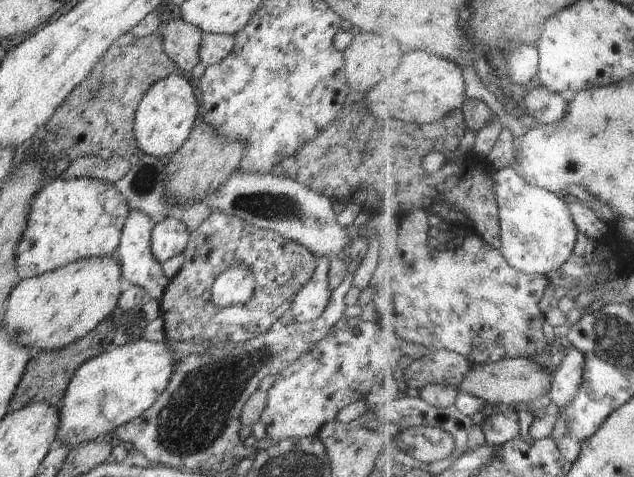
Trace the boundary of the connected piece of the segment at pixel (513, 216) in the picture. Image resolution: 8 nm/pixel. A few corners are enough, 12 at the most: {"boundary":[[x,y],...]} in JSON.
{"boundary":[[510,165],[497,182],[513,267],[567,265],[580,238],[567,195],[532,186]]}

